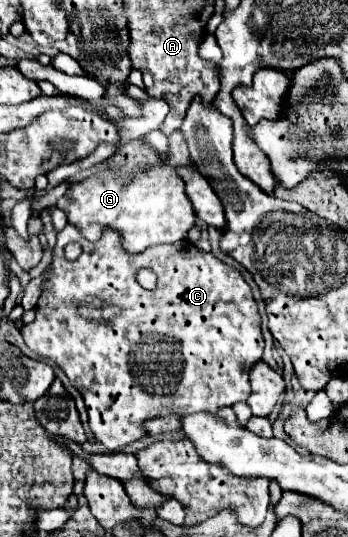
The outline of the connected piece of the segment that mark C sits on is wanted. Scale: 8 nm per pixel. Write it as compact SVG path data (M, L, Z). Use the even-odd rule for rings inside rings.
M70 224L62 232L58 232L58 240L54 244L54 258L52 258L52 276L48 278L48 282L42 284L42 294L40 294L38 306L36 306L36 320L22 328L22 338L34 354L50 358L56 366L60 366L64 370L64 374L70 378L70 384L84 398L84 404L88 410L88 424L90 424L90 430L94 432L94 438L100 444L104 444L110 452L116 452L118 448L146 436L146 428L144 428L146 420L166 416L172 412L176 412L180 416L194 414L194 412L216 412L218 408L232 406L240 400L248 400L250 370L262 358L262 350L264 350L264 338L260 332L260 314L258 314L258 306L256 306L250 286L246 284L246 280L240 276L240 272L236 268L220 262L212 252L200 252L198 248L194 248L188 242L174 242L174 244L159 244L147 248L142 254L128 254L120 244L118 232L108 228L108 230L104 230L100 240L88 242L80 234L80 230ZM68 242L82 244L82 254L74 262L64 258L64 246ZM140 268L150 268L158 274L158 284L154 290L144 290L142 286L138 286L136 272Z

